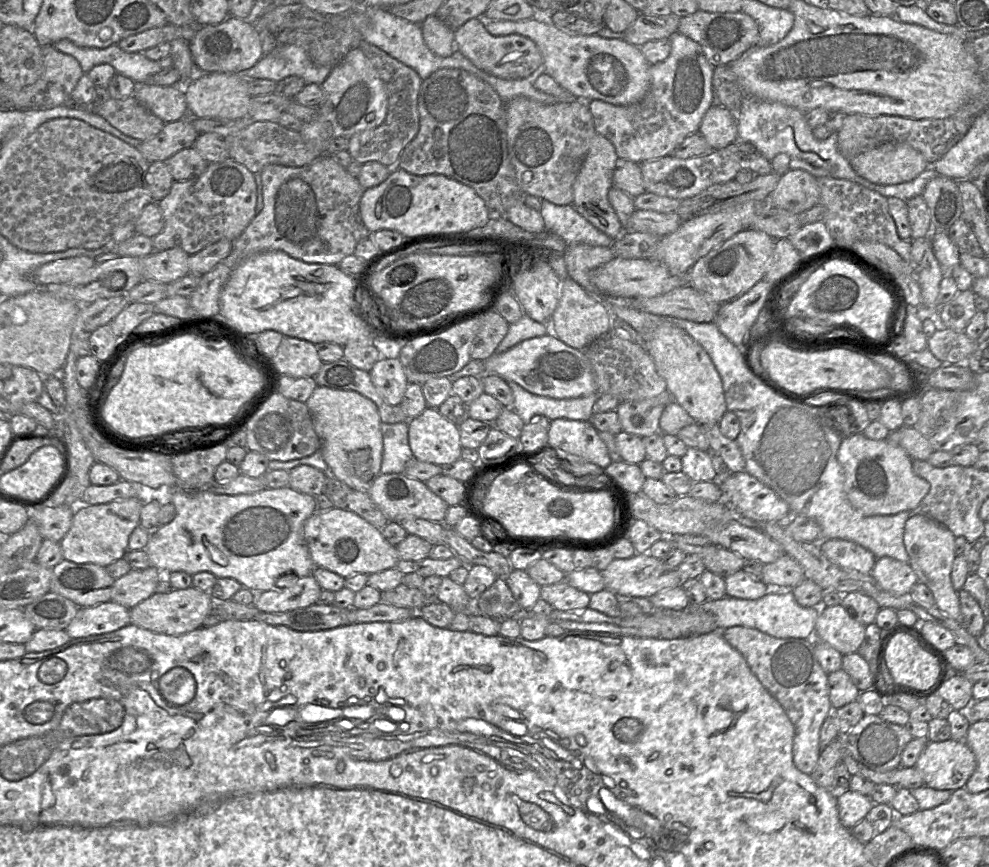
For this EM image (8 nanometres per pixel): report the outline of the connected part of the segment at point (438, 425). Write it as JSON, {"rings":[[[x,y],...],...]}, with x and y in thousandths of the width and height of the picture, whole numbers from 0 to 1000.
{"rings":[[[432,469],[413,486],[413,509],[418,526],[442,536],[454,536],[466,528],[464,493],[448,481],[442,471]]]}

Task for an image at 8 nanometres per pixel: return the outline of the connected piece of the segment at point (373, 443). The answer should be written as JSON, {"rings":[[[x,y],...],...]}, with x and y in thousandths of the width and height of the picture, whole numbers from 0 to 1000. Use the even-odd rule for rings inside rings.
{"rings":[[[321,445],[309,467],[334,547],[357,564],[373,569],[385,546],[387,524],[386,487],[379,465],[360,451]]]}

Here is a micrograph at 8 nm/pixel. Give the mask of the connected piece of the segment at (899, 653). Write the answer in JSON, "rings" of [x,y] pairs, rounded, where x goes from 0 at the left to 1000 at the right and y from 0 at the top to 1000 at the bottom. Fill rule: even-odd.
{"rings":[[[910,730],[902,736],[895,760],[909,792],[937,795],[950,779],[948,761],[933,750],[919,731]]]}

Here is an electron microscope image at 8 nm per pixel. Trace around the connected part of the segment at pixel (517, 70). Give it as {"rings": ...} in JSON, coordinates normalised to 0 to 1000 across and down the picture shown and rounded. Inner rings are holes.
{"rings":[[[484,21],[473,23],[459,36],[461,58],[488,82],[509,91],[530,91],[549,80],[549,67],[543,52],[525,39],[498,42]]]}

